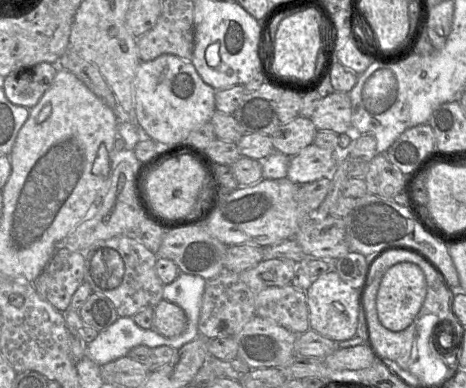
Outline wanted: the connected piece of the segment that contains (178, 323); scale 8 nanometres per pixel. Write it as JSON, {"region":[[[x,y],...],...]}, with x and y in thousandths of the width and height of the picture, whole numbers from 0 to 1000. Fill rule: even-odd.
{"region":[[[348,771],[330,791],[328,848],[354,869],[391,861],[403,838],[397,802],[376,781]]]}

